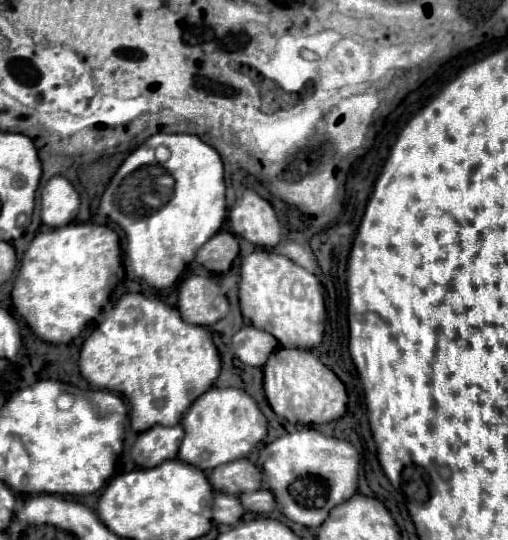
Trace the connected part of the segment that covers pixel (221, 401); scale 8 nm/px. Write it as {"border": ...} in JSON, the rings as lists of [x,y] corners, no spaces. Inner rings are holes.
{"border":[[[210,388],[206,390],[202,396],[198,396],[194,400],[194,404],[190,406],[190,410],[184,414],[182,418],[182,426],[184,426],[184,440],[180,444],[180,450],[178,450],[178,458],[186,464],[192,464],[200,470],[212,470],[214,466],[220,466],[220,464],[226,464],[226,462],[232,462],[232,460],[238,460],[238,458],[246,458],[250,454],[250,450],[262,442],[268,434],[268,420],[266,416],[262,414],[262,410],[258,408],[256,400],[240,390],[240,388]]]}

